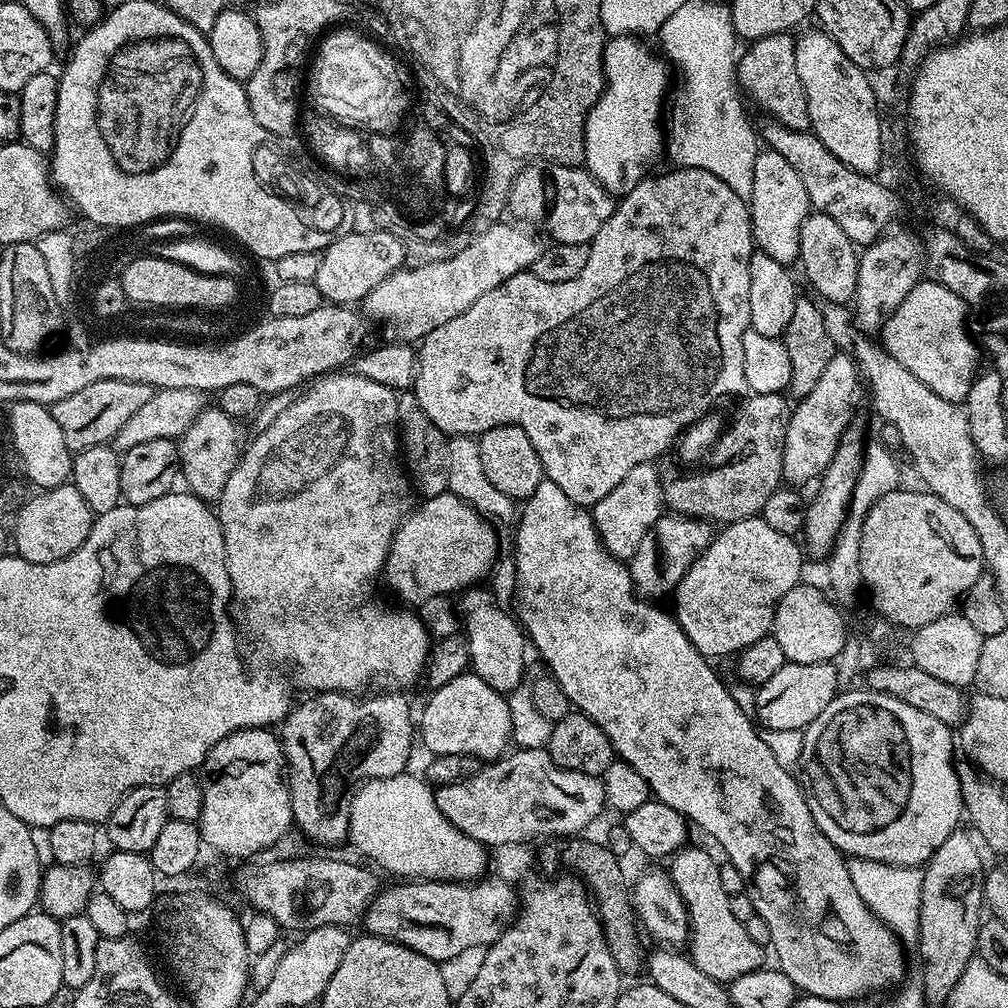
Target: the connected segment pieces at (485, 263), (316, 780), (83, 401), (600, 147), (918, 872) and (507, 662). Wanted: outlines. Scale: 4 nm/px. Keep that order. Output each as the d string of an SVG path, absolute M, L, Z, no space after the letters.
M511 223L490 226L488 232L479 233L448 260L429 260L417 268L404 266L400 271L392 272L364 297L363 315L389 324L396 331L397 341L423 340L430 330L442 326L442 322L450 322L450 318L474 306L474 302L478 302L482 294L494 290L494 286L502 286L502 282L531 269L540 256L542 241L528 229L531 227L527 223Z
M317 692L309 695L309 700L304 700L295 705L292 711L282 721L282 743L286 761L286 783L288 793L292 799L292 818L295 827L301 828L312 840L321 840L324 844L340 844L348 840L348 827L350 826L350 810L352 797L361 784L370 780L381 780L398 775L409 766L408 759L412 756L412 736L414 740L414 720L412 712L408 709L408 700L404 696L364 696L368 694L349 694L346 692Z
M103 380L94 382L94 386L85 386L78 394L70 394L70 398L62 398L62 402L51 405L50 411L54 422L62 426L62 434L73 453L93 448L99 444L115 441L118 430L122 430L130 417L139 408L150 402L152 387L142 382L126 382L125 380Z
M614 36L611 37L604 45L604 93L598 98L598 102L588 112L586 118L586 126L584 127L584 163L583 167L587 170L594 179L596 179L603 188L605 188L609 194L613 197L619 198L624 196L630 190L634 190L634 186L638 186L638 182L643 180L645 176L649 175L652 163L661 155L662 157L666 152L666 132L662 127L660 129L660 115L665 115L666 106L664 110L664 95L668 92L668 70L669 65L665 63L659 55L651 56L642 45L636 44L638 42L636 36Z
M855 858L849 859L847 866L862 902L866 902L875 916L905 945L915 945L920 939L920 895L924 868L903 868Z
M473 586L463 593L458 600L458 612L462 617L462 632L468 638L470 658L472 659L470 668L475 675L482 678L494 690L511 694L520 684L520 679L524 676L524 644L526 648L526 632L518 623L517 617L508 612L504 612L505 605L497 600L491 591L484 586Z

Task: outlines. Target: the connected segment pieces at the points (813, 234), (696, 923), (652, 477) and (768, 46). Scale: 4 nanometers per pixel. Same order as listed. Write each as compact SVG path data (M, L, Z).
M809 211L806 222L802 222L798 264L799 267L804 267L809 282L821 292L823 299L847 306L853 303L858 286L859 261L857 245L850 238L846 238L842 226L838 226L834 218L826 218L826 214Z
M685 846L671 857L672 865L666 868L672 877L674 886L682 898L688 911L688 927L690 929L690 955L694 966L702 970L702 974L710 974L710 978L728 986L732 981L742 978L742 974L750 974L765 967L765 945L754 942L750 934L746 934L746 926L734 918L730 910L729 896L722 890L722 874L720 864L704 848Z
M649 462L634 466L602 502L593 504L590 511L592 521L600 535L600 541L604 543L604 549L612 556L618 557L625 562L631 560L634 550L642 543L642 538L650 526L662 515L665 507L662 486L660 485L661 469L655 468L655 463Z
M789 33L770 34L761 40L753 40L739 53L736 77L743 95L753 100L771 119L799 132L809 131L810 110L806 110L806 94L802 82L798 82L798 66L794 66L796 41Z

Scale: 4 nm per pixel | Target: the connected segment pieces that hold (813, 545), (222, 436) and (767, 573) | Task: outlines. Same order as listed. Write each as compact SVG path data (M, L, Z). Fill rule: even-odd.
M850 426L842 434L842 438L834 450L834 458L830 458L830 466L826 466L824 475L819 477L818 483L815 485L815 488L817 487L816 497L813 500L809 499L804 509L802 540L805 540L803 543L806 545L809 557L827 557L842 530L844 520L848 517L848 507L852 501L854 486L858 482L858 474L862 474L862 462L866 447L864 432L856 427ZM806 543L808 543L808 548Z
M218 406L205 407L192 425L184 432L178 440L178 468L185 480L187 491L194 496L199 496L205 502L219 501L224 492L226 480L236 469L236 462L242 455L242 445L245 443L244 436L240 433L241 425L230 414L223 412Z
M760 516L735 520L733 524L723 525L713 535L708 549L688 567L674 593L674 615L678 626L682 626L686 638L690 638L692 645L703 656L735 657L743 652L746 646L771 633L778 602L782 602L782 598L786 598L793 586L802 580L800 571L804 568L806 556L801 545L796 545L796 542L793 537L778 534L778 530L766 526L766 522Z

